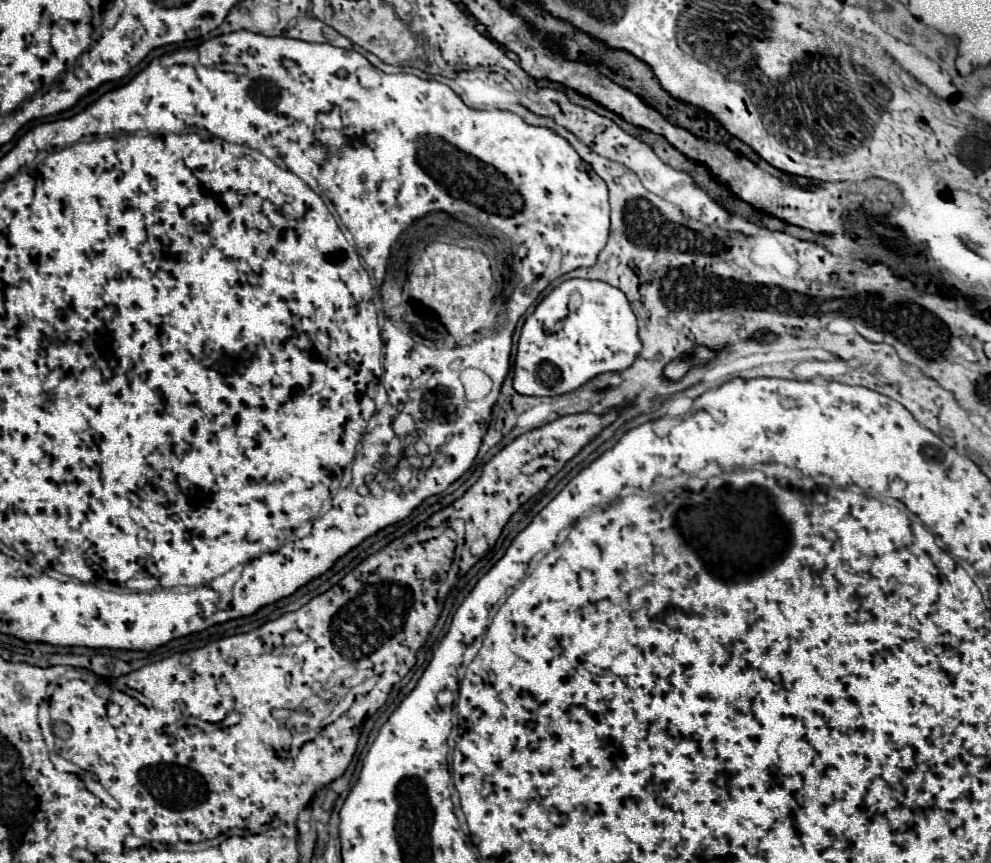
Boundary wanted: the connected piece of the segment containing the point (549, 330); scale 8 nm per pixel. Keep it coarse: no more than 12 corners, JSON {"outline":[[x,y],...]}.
{"outline":[[569,279],[527,317],[521,395],[627,369],[641,343],[625,293]]}

